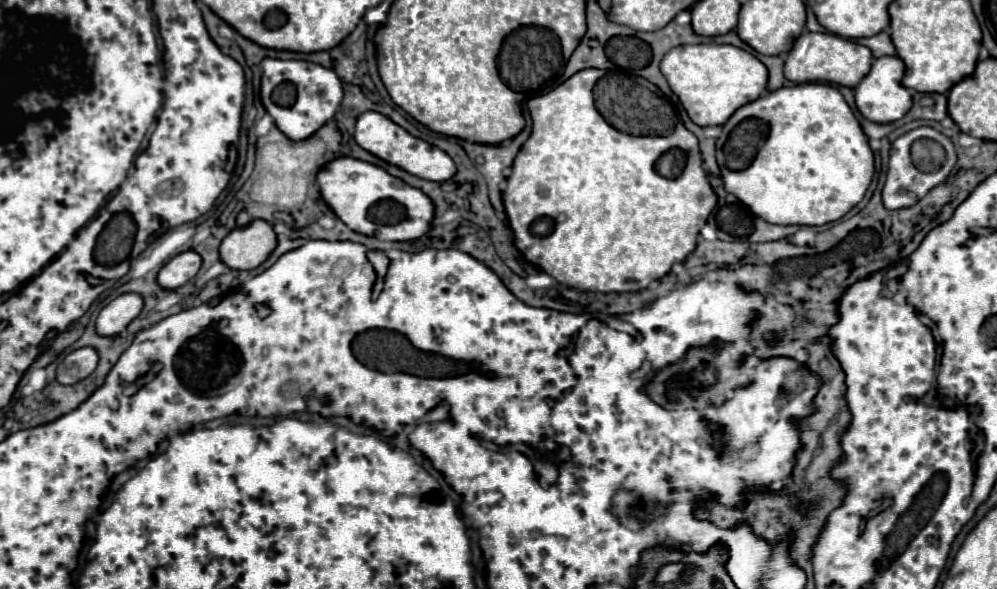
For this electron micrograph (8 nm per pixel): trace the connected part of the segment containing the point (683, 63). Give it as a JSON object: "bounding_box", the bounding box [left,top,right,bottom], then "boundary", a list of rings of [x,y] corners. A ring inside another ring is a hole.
{"bounding_box":[660,44,768,126],"boundary":[[[684,44],[672,48],[660,62],[660,72],[698,126],[720,126],[740,106],[756,100],[768,82],[766,66],[750,52],[726,44]]]}

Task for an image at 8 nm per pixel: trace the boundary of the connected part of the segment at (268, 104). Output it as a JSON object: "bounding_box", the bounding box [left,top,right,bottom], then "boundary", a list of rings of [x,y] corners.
{"bounding_box":[260,58,342,140],"boundary":[[[264,58],[260,98],[278,130],[282,130],[290,140],[304,140],[334,118],[342,102],[342,82],[330,68],[320,64]]]}

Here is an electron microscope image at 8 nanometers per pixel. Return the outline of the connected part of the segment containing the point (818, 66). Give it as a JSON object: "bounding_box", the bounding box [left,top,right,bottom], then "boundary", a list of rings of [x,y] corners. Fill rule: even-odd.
{"bounding_box":[784,32,872,88],"boundary":[[[802,32],[800,38],[794,42],[792,50],[786,54],[784,76],[794,84],[832,82],[854,88],[868,74],[870,66],[872,66],[872,52],[866,46],[856,44],[852,40],[844,40],[828,32]]]}

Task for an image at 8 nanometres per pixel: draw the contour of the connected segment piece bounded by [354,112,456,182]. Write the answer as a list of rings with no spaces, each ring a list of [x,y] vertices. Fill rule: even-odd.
[[[364,112],[358,116],[354,140],[358,146],[368,150],[370,154],[374,154],[374,156],[386,160],[388,164],[394,164],[418,178],[432,180],[432,182],[444,182],[456,174],[456,166],[446,152],[442,152],[436,146],[430,146],[428,142],[424,142],[420,138],[410,136],[404,128],[400,128],[390,118],[378,114],[378,112]]]

